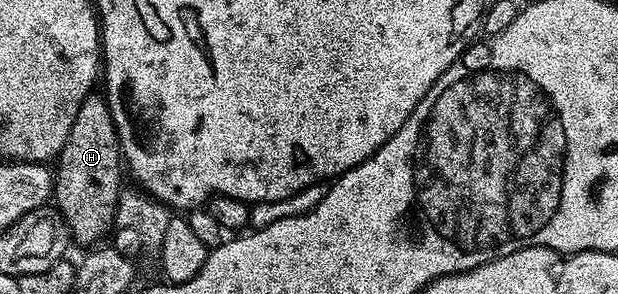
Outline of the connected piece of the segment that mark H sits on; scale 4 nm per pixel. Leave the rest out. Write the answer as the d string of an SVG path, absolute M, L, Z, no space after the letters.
M92 91L80 103L80 111L76 111L76 123L72 123L72 131L68 131L68 143L64 143L61 153L56 158L56 176L54 179L53 204L66 220L73 244L94 247L113 226L118 211L118 194L123 188L124 158L118 143L118 132L110 114L110 108L101 92Z

